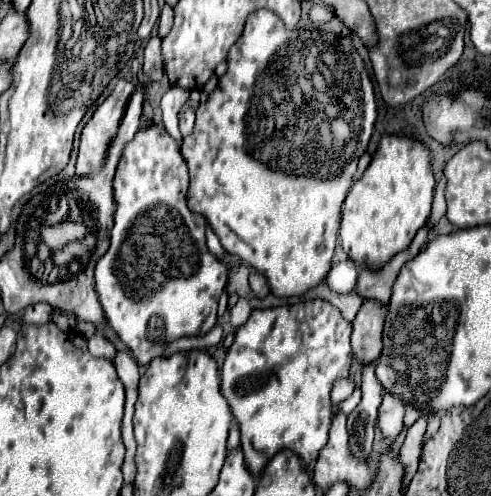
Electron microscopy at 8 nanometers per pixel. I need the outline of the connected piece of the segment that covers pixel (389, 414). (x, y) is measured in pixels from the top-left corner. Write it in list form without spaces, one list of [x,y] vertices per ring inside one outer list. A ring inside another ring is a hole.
[[[385,393],[379,405],[379,417],[377,417],[377,425],[381,429],[383,441],[393,443],[395,437],[401,433],[403,413],[405,413],[405,403],[399,397]]]

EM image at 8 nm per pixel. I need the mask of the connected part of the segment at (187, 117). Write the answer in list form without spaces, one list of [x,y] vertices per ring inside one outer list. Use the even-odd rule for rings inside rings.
[[[185,107],[181,113],[179,113],[179,127],[181,127],[181,133],[183,137],[187,137],[191,131],[193,131],[195,123],[195,111],[191,107]]]

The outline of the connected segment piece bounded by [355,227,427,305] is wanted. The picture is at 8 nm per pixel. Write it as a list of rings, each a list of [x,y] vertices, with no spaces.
[[[423,227],[423,229],[415,235],[415,239],[411,241],[411,245],[409,245],[405,251],[397,253],[383,269],[379,269],[379,271],[361,269],[361,271],[359,271],[359,277],[357,277],[355,291],[357,291],[361,297],[365,297],[365,299],[375,299],[375,301],[379,301],[381,305],[389,305],[393,281],[397,279],[401,267],[421,251],[421,247],[423,247],[425,241],[427,241],[427,227]]]

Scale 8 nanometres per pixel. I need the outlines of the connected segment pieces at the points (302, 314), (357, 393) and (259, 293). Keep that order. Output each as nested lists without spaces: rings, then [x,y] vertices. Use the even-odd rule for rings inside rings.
[[[269,307],[255,309],[251,319],[237,329],[235,341],[227,351],[225,363],[221,367],[221,393],[229,401],[231,413],[239,423],[241,449],[245,455],[245,465],[249,473],[257,477],[269,459],[281,449],[297,453],[307,465],[317,459],[321,447],[327,443],[327,433],[333,419],[331,407],[331,387],[335,379],[347,377],[351,367],[351,323],[345,321],[339,311],[303,311],[301,307]]]
[[[353,375],[355,377],[355,383],[357,383],[357,387],[355,387],[355,391],[345,399],[345,401],[341,401],[339,403],[339,411],[341,413],[345,413],[345,415],[349,415],[355,407],[357,407],[357,403],[359,403],[359,399],[361,399],[361,389],[359,389],[359,375]]]
[[[255,271],[249,275],[249,289],[251,289],[253,297],[257,297],[257,299],[263,299],[269,295],[269,285],[267,285],[265,277]]]

